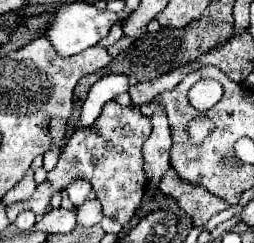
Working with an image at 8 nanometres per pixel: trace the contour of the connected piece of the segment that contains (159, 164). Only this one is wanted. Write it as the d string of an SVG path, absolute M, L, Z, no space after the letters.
M144 104L140 106L140 112L150 118L152 122L152 134L142 146L142 156L144 156L144 172L148 178L148 188L156 190L164 172L170 168L170 128L168 128L168 118L166 112L156 104Z

